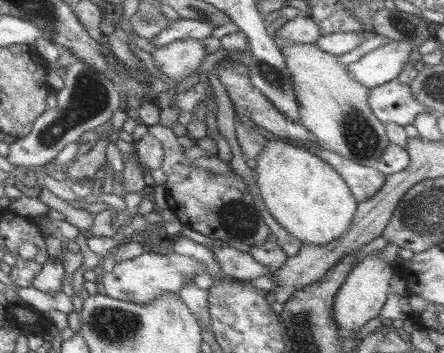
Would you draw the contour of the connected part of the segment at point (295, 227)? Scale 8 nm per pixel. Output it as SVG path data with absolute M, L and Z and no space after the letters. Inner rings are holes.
M269 138L268 144L260 151L256 161L254 174L260 191L259 197L265 202L265 207L273 219L291 237L298 239L304 245L323 246L341 238L349 230L358 204L347 183L331 165L327 164L327 161L281 138Z

